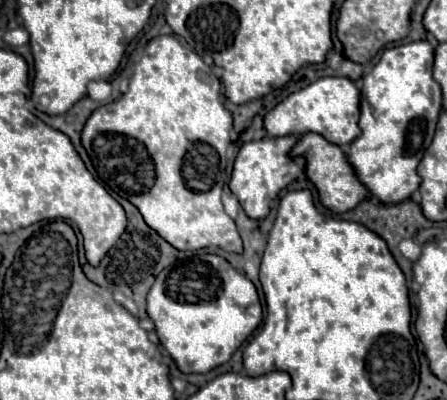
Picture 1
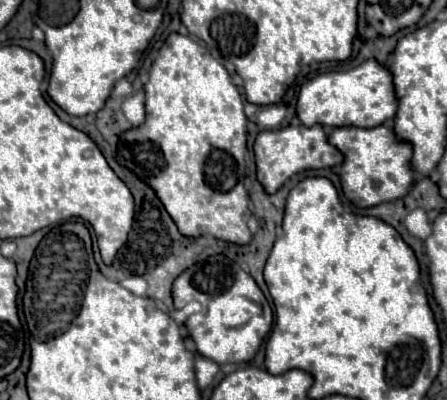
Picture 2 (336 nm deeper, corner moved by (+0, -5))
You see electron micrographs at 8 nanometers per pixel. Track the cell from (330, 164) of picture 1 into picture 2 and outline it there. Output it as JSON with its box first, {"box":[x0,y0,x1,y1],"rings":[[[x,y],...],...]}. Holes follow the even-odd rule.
{"box":[329,124,415,208],"rings":[[[381,124],[375,128],[333,128],[329,142],[345,154],[345,162],[341,166],[343,194],[357,206],[369,208],[381,202],[391,202],[403,198],[411,190],[415,176],[415,170],[411,166],[413,148],[407,140],[399,140],[391,126]]]}

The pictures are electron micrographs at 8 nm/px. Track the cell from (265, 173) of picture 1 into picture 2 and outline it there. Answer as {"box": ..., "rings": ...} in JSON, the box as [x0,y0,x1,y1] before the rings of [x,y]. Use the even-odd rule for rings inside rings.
{"box":[253,124,343,194],"rings":[[[299,124],[299,126],[285,126],[279,130],[259,132],[253,150],[257,158],[257,178],[269,194],[277,192],[297,172],[303,172],[307,168],[315,168],[315,170],[329,168],[343,162],[343,154],[329,144],[327,132],[319,124],[311,128]]]}

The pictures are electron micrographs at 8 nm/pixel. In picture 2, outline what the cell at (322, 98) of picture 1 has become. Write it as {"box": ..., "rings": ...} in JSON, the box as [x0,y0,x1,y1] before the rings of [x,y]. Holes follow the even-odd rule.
{"box":[297,60,397,128],"rings":[[[365,60],[345,72],[327,72],[303,84],[297,100],[297,116],[305,126],[359,126],[373,128],[389,124],[397,112],[393,74],[377,60]]]}

